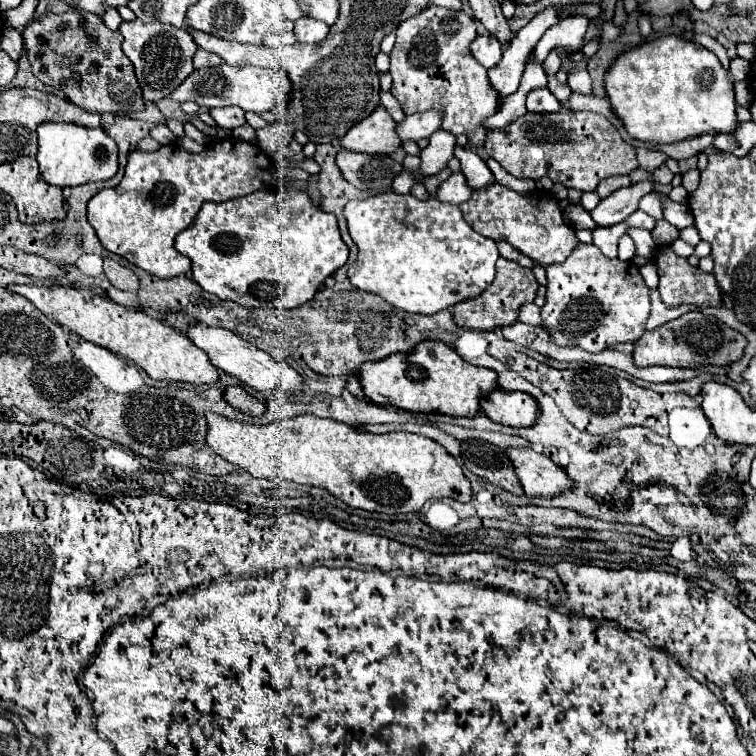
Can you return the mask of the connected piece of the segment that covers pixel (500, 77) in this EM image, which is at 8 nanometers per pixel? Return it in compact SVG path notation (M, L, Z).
M559 6L547 8L535 20L531 20L525 28L521 28L517 32L517 36L503 50L503 58L501 58L499 66L487 70L489 84L493 84L493 88L497 88L497 94L501 98L505 98L517 90L529 52L535 48L535 44L545 34L545 30L551 28L551 24L559 22L557 10L559 10Z

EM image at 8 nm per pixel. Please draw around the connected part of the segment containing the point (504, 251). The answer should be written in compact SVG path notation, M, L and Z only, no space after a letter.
M503 240L497 242L497 250L499 250L499 256L503 256L503 258L507 258L507 260L513 260L513 262L525 266L525 268L533 268L533 264L535 264L531 258L523 256L519 250L515 250L511 244L507 244L507 242L503 242Z

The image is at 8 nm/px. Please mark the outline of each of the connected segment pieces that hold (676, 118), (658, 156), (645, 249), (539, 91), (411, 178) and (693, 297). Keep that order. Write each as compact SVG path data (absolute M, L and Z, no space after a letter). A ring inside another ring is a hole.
M661 36L645 40L623 54L619 54L605 74L605 92L613 106L613 112L623 122L629 136L643 142L681 142L685 138L701 134L733 132L737 128L735 94L729 80L729 72L721 66L717 56L697 42L683 40L681 36Z
M637 148L637 160L639 160L639 168L655 170L661 164L665 164L667 156L663 152L657 152L657 150L651 150L651 148Z
M629 228L627 232L633 242L635 242L635 248L637 248L637 256L643 256L643 258L651 258L653 256L653 250L655 250L655 242L653 242L653 236L651 232L647 230L637 230L637 228Z
M535 88L527 94L527 110L529 112L559 112L561 102L547 88Z
M403 170L395 180L393 180L393 192L397 192L397 194L409 194L411 192L411 188L417 184L419 180L415 178L415 174L411 174L411 172L407 172L407 170Z
M659 246L655 252L655 264L657 264L657 274L659 274L659 294L661 300L667 308L675 308L679 304L695 304L699 308L705 306L719 306L721 302L721 288L715 280L713 274L703 272L701 268L693 268L685 258L677 256L671 246Z

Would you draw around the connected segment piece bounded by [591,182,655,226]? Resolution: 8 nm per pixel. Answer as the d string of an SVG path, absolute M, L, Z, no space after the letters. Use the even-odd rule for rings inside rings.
M639 182L639 184L631 184L627 188L621 188L617 192L613 192L611 196L603 198L599 202L599 206L591 212L591 216L599 226L619 224L627 216L631 216L637 210L639 200L653 190L655 190L653 182Z

